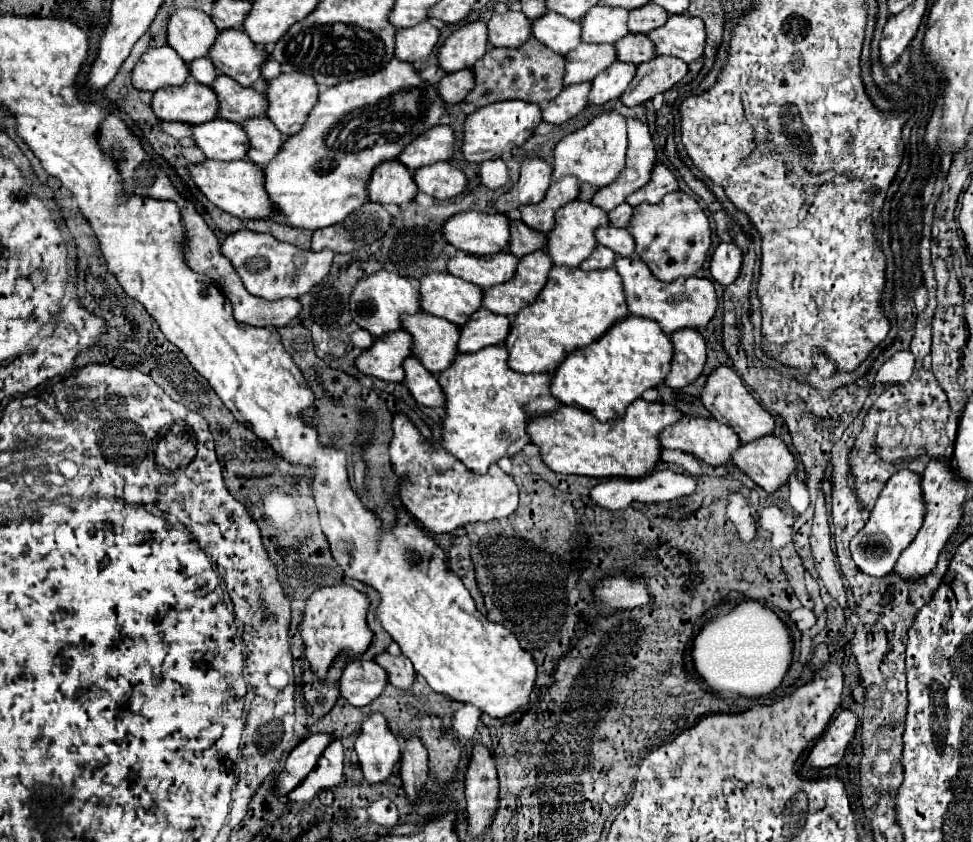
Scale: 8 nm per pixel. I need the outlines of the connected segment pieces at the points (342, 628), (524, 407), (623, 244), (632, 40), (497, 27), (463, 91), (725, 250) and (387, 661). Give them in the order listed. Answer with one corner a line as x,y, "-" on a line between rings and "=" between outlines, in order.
339,584
339,586
329,586
325,588
325,596
311,596
307,600
307,608
305,608
305,618
299,626
301,638
307,644
305,656
311,662
313,670
317,676
325,676
331,662
343,654
347,658
359,656
367,650
367,646
371,644
371,630
367,626
367,608
369,608
369,600
357,592
351,586
=
487,346
481,352
457,354
453,368
437,376
441,390
445,394
445,420
443,420
443,448
461,460
467,470
475,474
485,474
489,464
501,460
503,456
515,456
529,442
525,434
525,420
535,414
551,412
559,402
551,396
551,376
549,374
519,374
507,366
507,348
505,346
=
605,226
605,228
597,228
597,242
601,246
607,246
609,250
613,250
619,256
633,256
635,252
635,240
631,238
631,234
623,228
613,228
613,226
=
627,34
615,44
617,60
627,64
641,64
655,58
655,48
645,34
=
523,12
493,14
487,22
489,42
493,46
521,46
531,36
531,20
=
469,68
445,74
437,84
437,92
441,100
445,100
445,104
459,104
471,90
473,90
473,72
=
731,242
731,244
719,244
711,256
711,264
709,264
709,274
713,280
717,280
717,284
731,284
741,270
741,250
=
383,652
383,654
377,654
375,656
375,662
385,668
385,672
389,672
389,684
393,684
395,688
411,688
413,682
415,682
415,670
413,670
413,664
409,658
405,658
403,654
389,654
389,652

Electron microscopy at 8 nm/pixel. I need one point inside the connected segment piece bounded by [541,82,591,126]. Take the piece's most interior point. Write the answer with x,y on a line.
573,99

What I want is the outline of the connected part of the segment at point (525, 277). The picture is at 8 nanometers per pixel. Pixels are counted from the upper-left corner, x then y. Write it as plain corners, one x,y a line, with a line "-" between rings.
543,250
523,256
511,280
483,290
483,308
515,318
515,314
541,292
551,268
553,262

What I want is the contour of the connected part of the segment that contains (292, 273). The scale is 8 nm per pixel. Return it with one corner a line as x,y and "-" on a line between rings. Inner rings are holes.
239,230
235,234
229,234
221,244
221,254
231,260
245,290
265,300
299,298
301,294
309,292
315,284
319,284
327,276
335,256
329,250
321,252
303,250
293,244
279,242
271,234
259,234
251,230

